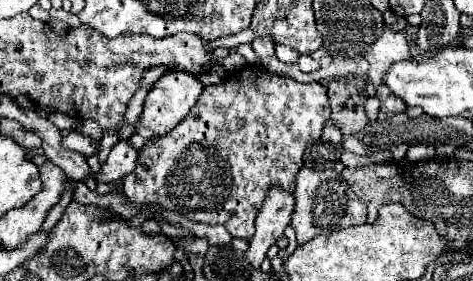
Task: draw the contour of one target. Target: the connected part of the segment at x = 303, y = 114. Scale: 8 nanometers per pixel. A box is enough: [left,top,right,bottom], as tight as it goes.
[123,65,329,241]

